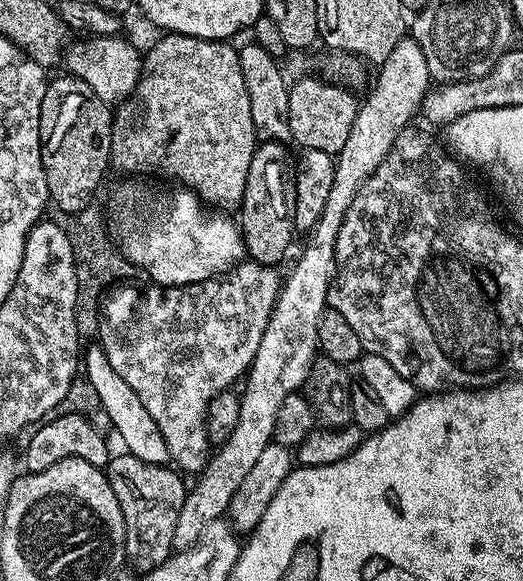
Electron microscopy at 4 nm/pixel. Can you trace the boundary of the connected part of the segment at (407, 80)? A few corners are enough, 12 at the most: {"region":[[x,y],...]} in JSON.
{"region":[[412,36],[380,63],[336,155],[327,208],[273,305],[238,425],[186,493],[197,545],[309,378],[335,244],[361,185],[431,89]]}

